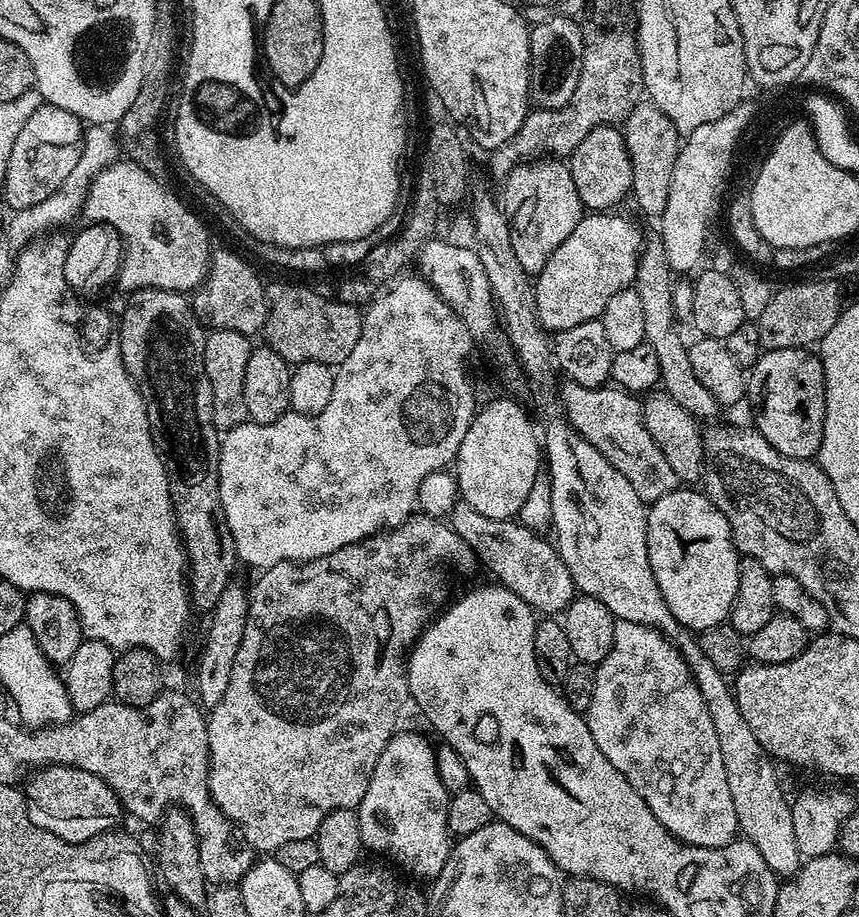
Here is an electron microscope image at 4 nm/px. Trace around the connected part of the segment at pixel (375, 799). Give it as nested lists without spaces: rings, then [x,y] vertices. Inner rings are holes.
[[[397,731],[386,750],[382,750],[370,786],[366,786],[366,794],[356,809],[361,845],[385,856],[380,857],[385,861],[393,860],[388,862],[397,869],[405,868],[409,877],[421,876],[425,882],[435,880],[452,852],[453,841],[446,822],[449,799],[446,786],[438,778],[433,741],[416,732]]]

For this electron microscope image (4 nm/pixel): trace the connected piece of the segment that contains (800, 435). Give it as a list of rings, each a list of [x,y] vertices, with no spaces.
[[[769,348],[746,376],[746,400],[756,407],[756,431],[791,460],[812,460],[820,451],[826,418],[824,361],[807,348]]]

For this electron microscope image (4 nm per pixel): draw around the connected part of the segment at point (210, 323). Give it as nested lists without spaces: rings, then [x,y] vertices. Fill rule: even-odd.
[[[217,247],[212,253],[208,275],[195,289],[190,303],[196,317],[209,329],[238,330],[238,334],[252,338],[268,320],[268,294],[265,281],[260,281],[259,274],[243,259],[245,257],[231,247]]]

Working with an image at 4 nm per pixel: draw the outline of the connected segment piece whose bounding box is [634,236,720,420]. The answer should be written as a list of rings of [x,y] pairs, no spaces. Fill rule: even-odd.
[[[658,236],[649,237],[641,249],[634,287],[641,303],[642,314],[645,315],[645,343],[651,346],[655,357],[658,358],[660,384],[663,391],[696,419],[715,419],[714,416],[720,411],[720,405],[695,377],[694,370],[691,369],[687,341],[682,340],[674,326],[676,322],[675,308],[672,305],[674,273],[670,269],[662,241]]]

